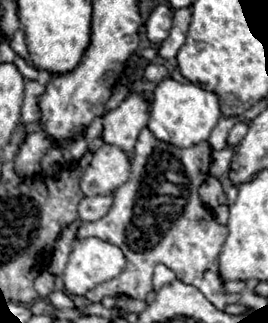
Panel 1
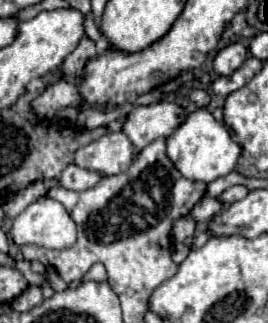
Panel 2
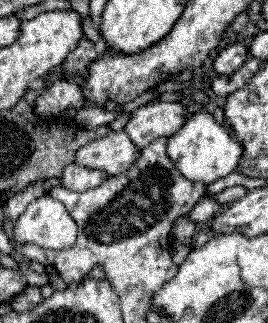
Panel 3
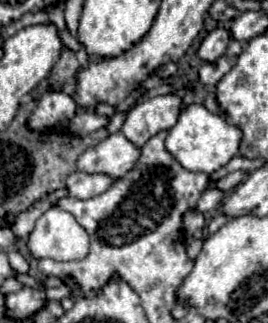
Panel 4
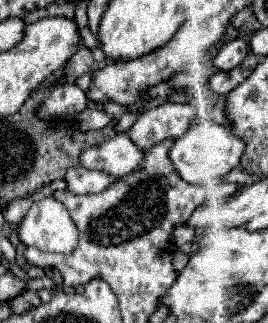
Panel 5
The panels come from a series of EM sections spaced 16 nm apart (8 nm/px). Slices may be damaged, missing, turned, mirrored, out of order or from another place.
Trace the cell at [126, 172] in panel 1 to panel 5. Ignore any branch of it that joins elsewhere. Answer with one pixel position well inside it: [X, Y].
[118, 157]

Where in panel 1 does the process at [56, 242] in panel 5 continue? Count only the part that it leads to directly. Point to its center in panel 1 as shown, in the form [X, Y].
[92, 261]

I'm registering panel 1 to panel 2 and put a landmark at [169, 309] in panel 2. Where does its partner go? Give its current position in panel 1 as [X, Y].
[243, 267]

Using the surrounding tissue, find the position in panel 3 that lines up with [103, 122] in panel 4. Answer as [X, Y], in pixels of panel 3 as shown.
[109, 118]

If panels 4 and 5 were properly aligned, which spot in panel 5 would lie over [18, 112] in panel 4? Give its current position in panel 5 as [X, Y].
[27, 98]

